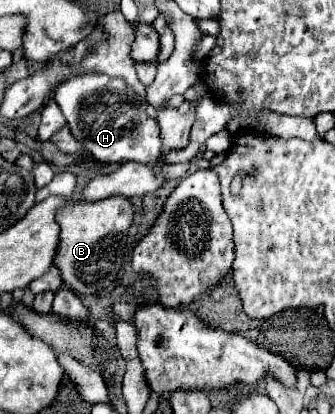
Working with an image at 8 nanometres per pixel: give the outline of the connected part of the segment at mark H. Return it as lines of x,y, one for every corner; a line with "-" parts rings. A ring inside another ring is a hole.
100,73
74,75
56,87
54,101
66,117
72,135
84,143
84,149
94,159
106,163
136,161
156,165
160,155
158,121
146,115
146,99
136,95
136,91
132,91
124,79
-
126,125
130,125
130,129
126,129

